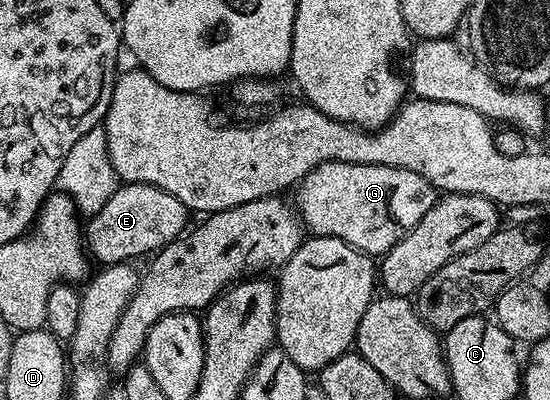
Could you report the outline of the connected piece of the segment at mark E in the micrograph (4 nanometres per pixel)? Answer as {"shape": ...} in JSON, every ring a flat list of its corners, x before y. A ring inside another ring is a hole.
{"shape":[[127,182,118,185,115,196,111,196,111,200,107,200,107,204,88,219,83,237,88,253,94,259,97,257,98,263,129,262,144,254,152,256,180,238,190,225,189,218,191,211,175,200,171,192,163,192,163,188,155,188,151,184]]}

